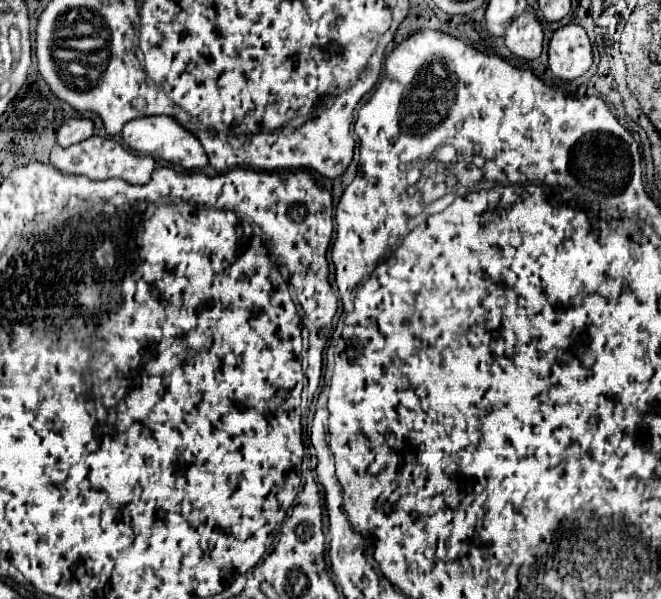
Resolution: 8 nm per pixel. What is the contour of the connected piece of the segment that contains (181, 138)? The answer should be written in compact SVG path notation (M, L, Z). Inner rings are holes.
M148 116L148 118L130 120L130 124L126 124L122 130L122 138L132 150L154 156L154 158L164 158L186 170L198 170L208 164L208 156L200 144L200 140L194 140L192 132L182 128L182 124L178 120L174 120L172 116Z

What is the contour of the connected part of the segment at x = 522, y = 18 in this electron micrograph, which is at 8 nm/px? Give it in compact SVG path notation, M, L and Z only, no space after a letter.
M522 12L512 20L512 24L504 32L504 40L508 50L524 60L534 60L542 52L544 32L540 22L532 12Z

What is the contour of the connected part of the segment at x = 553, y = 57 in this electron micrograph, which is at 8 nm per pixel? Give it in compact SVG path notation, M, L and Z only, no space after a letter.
M580 24L560 26L550 40L548 62L550 70L564 80L574 80L582 76L594 60L592 44L586 30Z

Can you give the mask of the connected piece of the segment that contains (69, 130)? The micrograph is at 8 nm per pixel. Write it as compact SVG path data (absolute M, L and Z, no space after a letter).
M74 116L74 118L68 118L60 130L58 130L58 144L62 148L66 146L72 146L72 144L78 144L86 138L90 138L94 134L94 122L90 118L84 118L84 116Z

